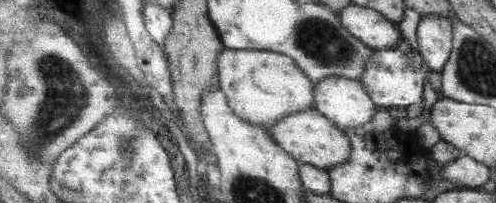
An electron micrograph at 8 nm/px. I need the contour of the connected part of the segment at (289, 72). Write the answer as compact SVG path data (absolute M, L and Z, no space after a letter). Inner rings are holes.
M225 47L219 55L218 65L220 88L228 96L231 108L253 124L270 130L279 119L291 113L315 109L315 84L290 56Z

